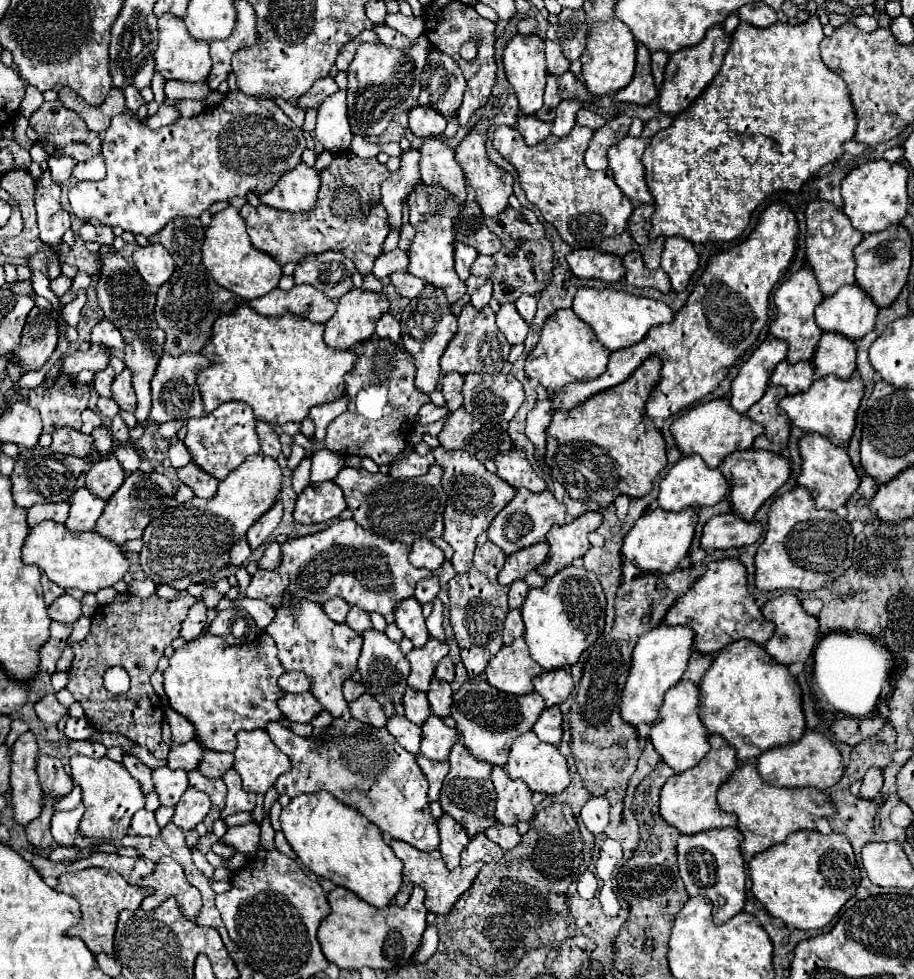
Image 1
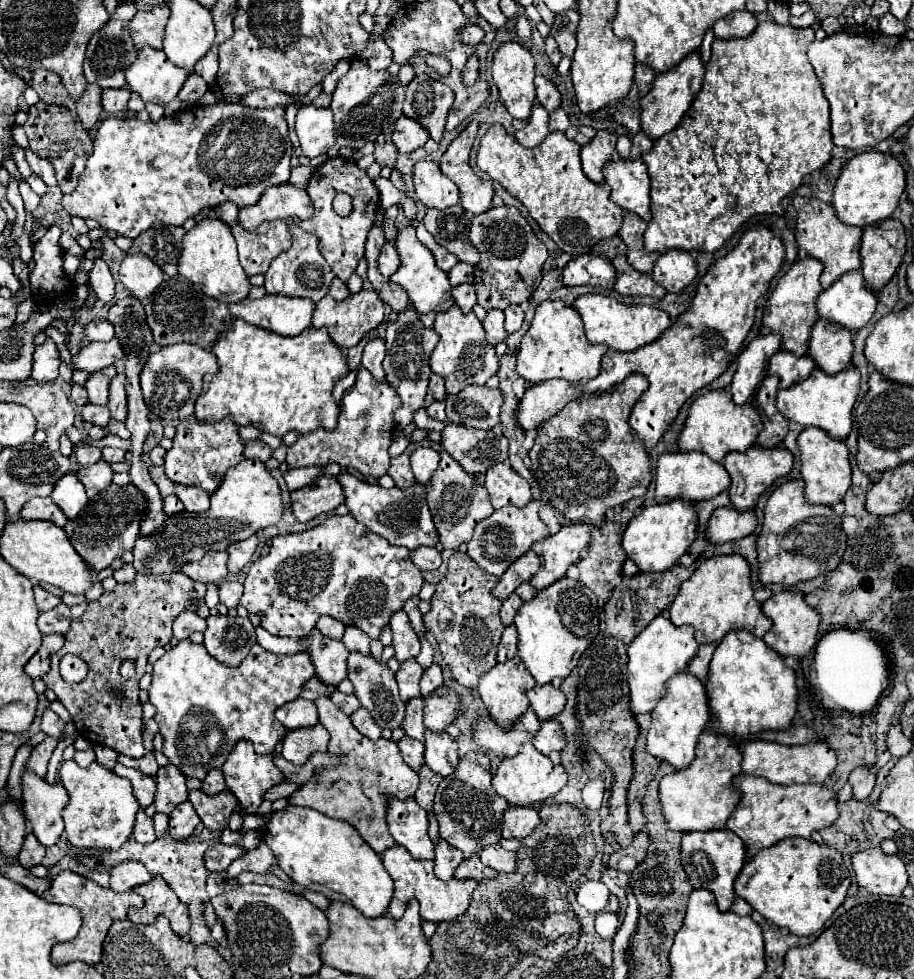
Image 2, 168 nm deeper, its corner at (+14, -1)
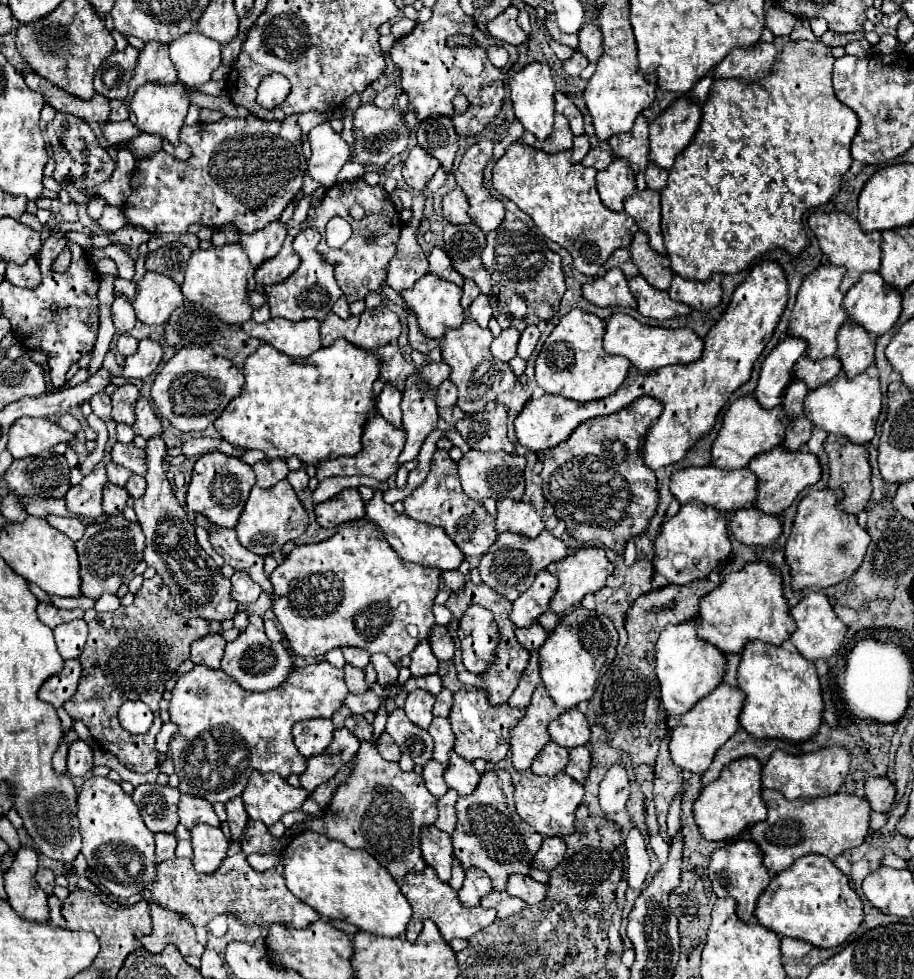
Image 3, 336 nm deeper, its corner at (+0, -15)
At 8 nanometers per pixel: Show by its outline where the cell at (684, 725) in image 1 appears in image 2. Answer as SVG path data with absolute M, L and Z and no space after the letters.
M680 672L666 682L666 692L652 710L652 726L646 738L646 752L656 756L658 760L668 762L676 770L682 770L690 766L690 762L694 760L694 748L706 722L708 722L708 706L702 682L692 674Z

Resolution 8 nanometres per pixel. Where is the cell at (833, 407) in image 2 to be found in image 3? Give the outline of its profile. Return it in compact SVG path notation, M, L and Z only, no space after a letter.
M840 372L834 380L828 384L812 390L806 400L808 408L808 418L814 422L814 426L830 432L830 434L842 434L848 436L854 444L866 444L874 438L876 432L876 420L882 410L882 392L880 392L880 382L878 376L870 374L860 374L852 380L846 378L844 372Z

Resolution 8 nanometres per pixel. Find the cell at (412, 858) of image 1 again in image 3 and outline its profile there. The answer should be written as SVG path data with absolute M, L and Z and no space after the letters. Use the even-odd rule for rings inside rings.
M428 866L424 872L418 872L418 874L408 874L404 880L402 880L402 894L408 898L414 914L412 914L412 920L408 924L408 930L406 930L406 940L408 942L416 942L418 934L422 932L422 924L426 918L434 920L440 934L444 936L446 942L454 940L454 938L470 938L474 932L486 928L488 924L492 924L496 920L496 912L492 910L486 910L482 906L476 906L476 908L464 908L458 900L458 892L450 886L450 884L444 884L438 880L436 872ZM452 928L456 932L452 932Z

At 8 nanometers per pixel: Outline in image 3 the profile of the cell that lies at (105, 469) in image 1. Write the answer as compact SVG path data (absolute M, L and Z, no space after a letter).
M106 482L104 486L104 512L106 514L120 514L126 508L126 500L128 500L128 492L120 486L114 486L110 482Z

